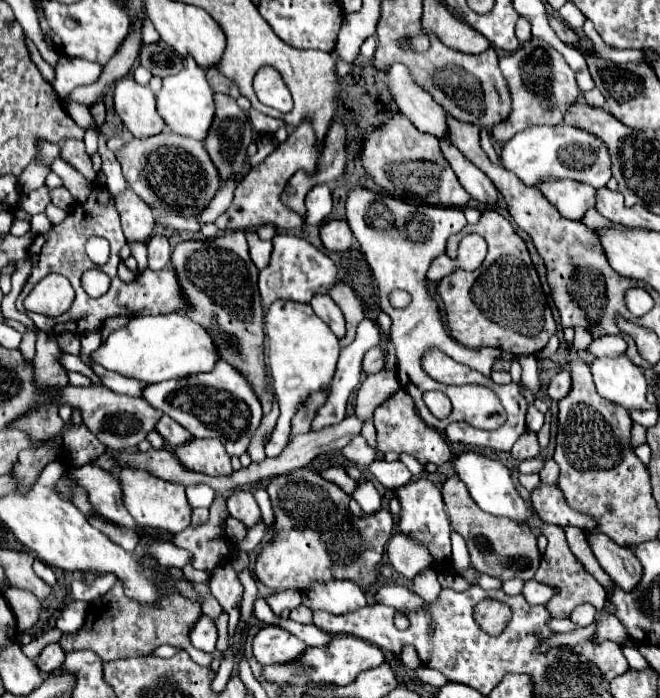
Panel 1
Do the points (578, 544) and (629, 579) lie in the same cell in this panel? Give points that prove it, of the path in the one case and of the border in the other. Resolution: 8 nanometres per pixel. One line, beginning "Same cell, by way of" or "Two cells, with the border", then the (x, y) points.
Two cells, with the border (587, 531), (586, 538), (591, 546), (592, 554), (595, 555), (599, 565), (611, 577), (616, 586)

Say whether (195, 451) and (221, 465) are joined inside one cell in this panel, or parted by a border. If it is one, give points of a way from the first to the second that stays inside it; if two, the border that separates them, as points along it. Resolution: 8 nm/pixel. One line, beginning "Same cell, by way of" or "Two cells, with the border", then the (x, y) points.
Same cell, by way of (208, 458)

